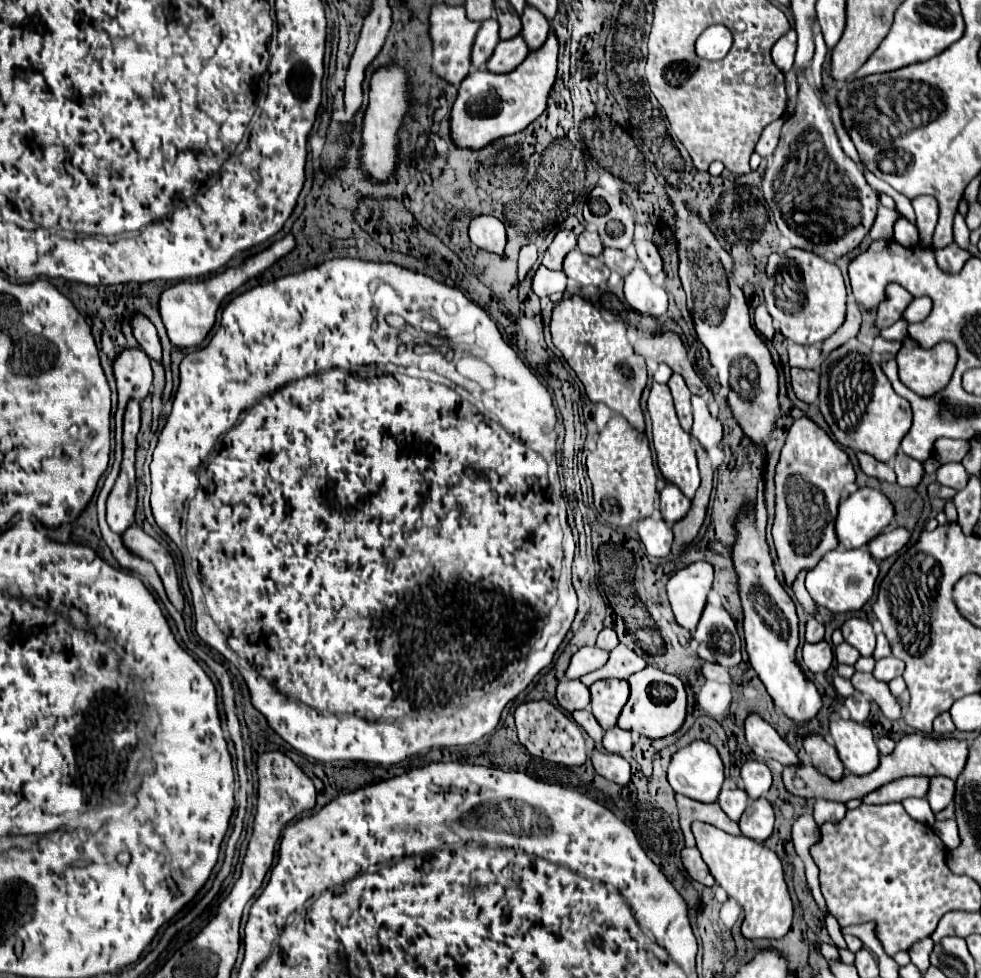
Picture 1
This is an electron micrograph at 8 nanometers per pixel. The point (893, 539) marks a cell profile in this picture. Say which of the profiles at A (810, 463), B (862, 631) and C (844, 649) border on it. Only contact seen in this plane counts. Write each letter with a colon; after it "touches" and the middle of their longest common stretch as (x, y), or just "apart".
A: apart
B: apart
C: apart

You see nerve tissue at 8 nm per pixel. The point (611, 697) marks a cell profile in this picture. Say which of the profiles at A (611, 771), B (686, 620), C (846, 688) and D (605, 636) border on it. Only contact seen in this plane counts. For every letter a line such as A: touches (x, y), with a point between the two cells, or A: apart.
A: apart
B: apart
C: apart
D: apart

